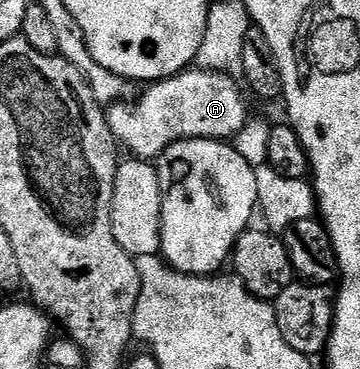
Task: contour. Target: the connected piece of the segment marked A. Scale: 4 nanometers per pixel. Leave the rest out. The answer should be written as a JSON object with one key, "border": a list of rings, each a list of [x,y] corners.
{"border":[[[190,67],[175,77],[150,84],[146,88],[149,90],[134,105],[114,103],[108,106],[109,126],[118,142],[124,148],[126,145],[137,159],[160,158],[168,145],[189,141],[193,137],[207,137],[210,141],[236,138],[251,114],[245,106],[246,94],[242,86],[233,81],[236,80],[228,73]]]}

